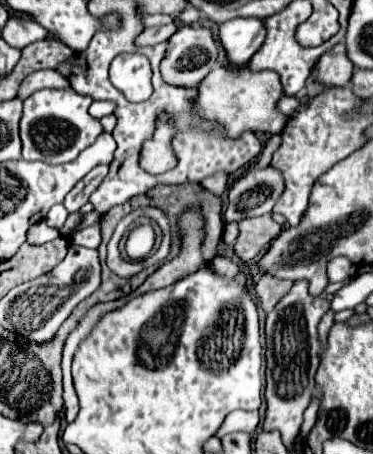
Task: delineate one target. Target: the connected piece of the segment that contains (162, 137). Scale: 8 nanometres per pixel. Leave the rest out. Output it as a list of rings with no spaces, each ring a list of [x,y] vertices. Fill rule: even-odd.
[[[166,112],[160,114],[160,120],[156,120],[156,132],[154,138],[143,144],[140,153],[140,166],[147,172],[153,174],[164,173],[174,168],[176,158],[172,154],[170,142],[176,134],[176,128]]]

